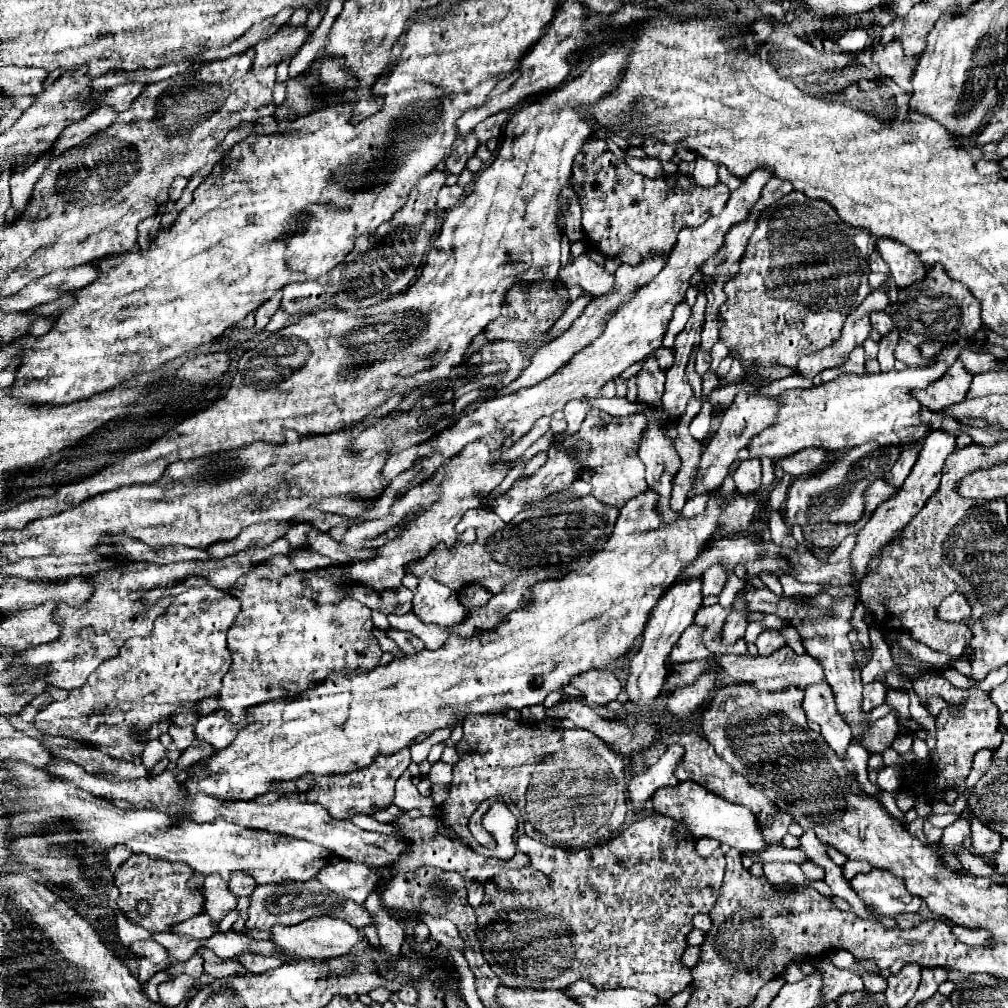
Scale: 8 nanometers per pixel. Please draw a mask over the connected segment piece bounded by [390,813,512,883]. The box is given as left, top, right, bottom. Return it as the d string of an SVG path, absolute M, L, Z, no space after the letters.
M400 815L398 821L394 823L398 827L402 827L404 831L404 837L408 839L410 843L410 851L406 855L402 855L400 863L392 867L390 875L402 875L406 871L414 871L418 867L438 867L442 871L456 871L460 873L464 879L472 879L472 881L478 881L478 883L486 883L492 879L494 873L498 873L500 869L504 867L512 867L512 861L498 861L498 859L486 859L482 855L478 855L476 851L472 851L466 843L462 843L460 839L448 839L446 835L442 835L438 831L438 821L434 817L418 817L418 819L412 819L410 815Z

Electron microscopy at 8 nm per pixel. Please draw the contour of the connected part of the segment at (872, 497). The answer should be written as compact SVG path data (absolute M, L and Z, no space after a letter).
M876 481L868 491L866 491L866 509L868 509L868 515L874 513L884 501L888 501L890 497L894 497L900 489L898 487L892 487L888 481Z

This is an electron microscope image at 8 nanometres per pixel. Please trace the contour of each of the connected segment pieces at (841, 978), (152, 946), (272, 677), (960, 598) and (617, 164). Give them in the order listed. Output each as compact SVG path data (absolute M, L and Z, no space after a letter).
M830 959L820 961L820 969L824 975L824 1003L830 999L838 999L846 991L864 991L862 975L854 971L842 971L834 967Z
M144 941L144 943L138 943L138 945L130 945L130 953L138 955L138 957L146 957L154 963L160 963L168 955L166 949L162 945L158 945L156 941Z
M296 571L294 575L284 577L280 583L274 583L258 597L248 595L244 587L238 591L238 585L230 587L226 593L236 595L242 605L238 619L234 619L228 631L228 649L232 653L232 665L224 677L222 691L218 693L218 697L222 697L224 711L238 711L238 707L248 709L254 703L274 699L294 699L294 695L306 691L310 683L320 683L322 679L328 679L328 675L334 671L370 671L370 667L376 667L380 663L382 649L372 635L372 611L314 573Z
M952 593L942 601L942 605L936 611L936 617L942 621L962 621L970 615L970 611L972 611L972 607L970 607L966 595Z
M610 161L602 177L580 179L572 183L572 189L574 185L582 205L582 231L590 245L606 257L620 255L624 247L638 249L642 257L652 249L670 253L680 229L698 227L708 217L718 215L730 197L728 187L722 183L704 189L678 173L672 177L647 179L634 173L622 161Z

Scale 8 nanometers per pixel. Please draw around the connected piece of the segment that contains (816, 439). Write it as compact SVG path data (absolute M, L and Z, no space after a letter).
M958 339L956 343L944 345L944 349L936 355L936 361L928 367L912 367L906 365L906 369L896 371L880 371L880 373L864 373L864 375L856 375L856 373L846 373L842 377L838 377L836 381L830 383L822 383L820 387L810 387L810 389L790 389L790 423L782 423L780 415L778 421L768 427L766 431L762 431L760 435L756 435L750 443L750 457L760 457L766 455L770 459L778 459L778 457L788 457L794 455L806 447L822 447L826 451L844 451L846 447L856 447L868 441L880 441L884 445L890 443L914 443L922 437L926 437L926 433L930 431L930 423L922 421L920 411L922 405L914 399L912 391L916 389L926 389L930 383L938 381L942 375L946 375L948 367L958 359L960 351L966 347L972 347L974 343L970 343L968 339Z

